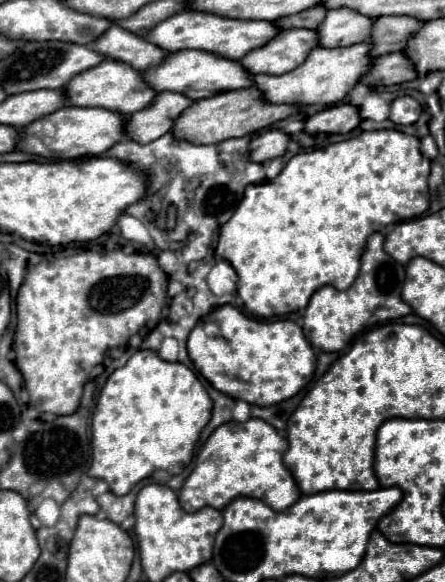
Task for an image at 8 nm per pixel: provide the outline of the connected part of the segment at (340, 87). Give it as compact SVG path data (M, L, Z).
M369 43L349 45L345 49L321 49L315 47L307 53L305 61L289 73L283 75L255 75L253 85L261 91L261 99L267 103L287 103L287 105L333 105L347 97L351 87L367 73L369 63Z

